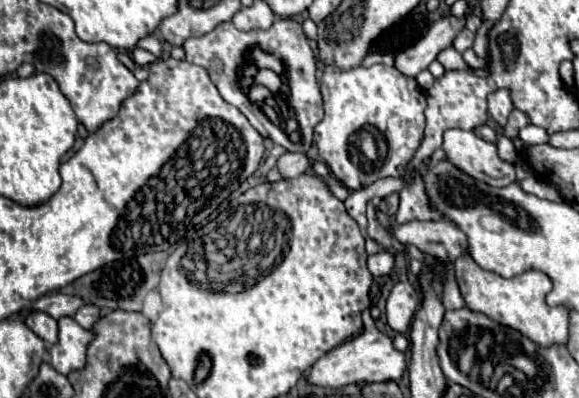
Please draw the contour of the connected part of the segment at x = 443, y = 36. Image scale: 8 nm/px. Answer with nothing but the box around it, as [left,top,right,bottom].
[395,17,465,77]

